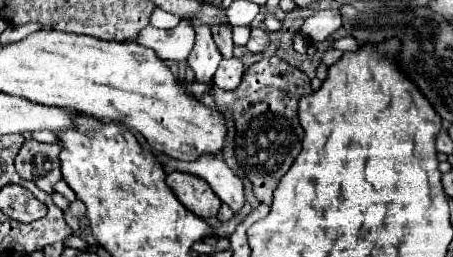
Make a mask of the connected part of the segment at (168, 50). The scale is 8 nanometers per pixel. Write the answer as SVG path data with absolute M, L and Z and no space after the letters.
M182 20L172 30L158 30L154 26L142 28L136 40L132 40L144 48L152 48L160 60L178 62L186 60L194 46L194 28L188 20Z

